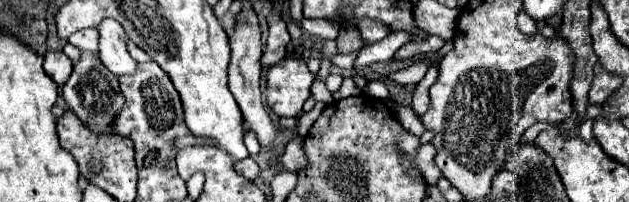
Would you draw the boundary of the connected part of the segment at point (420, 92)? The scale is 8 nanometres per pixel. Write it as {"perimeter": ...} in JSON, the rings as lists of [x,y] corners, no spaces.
{"perimeter":[[[429,67],[427,75],[417,83],[413,93],[413,103],[411,103],[417,115],[423,115],[429,109],[429,87],[435,83],[435,79],[437,79],[437,67]]]}

